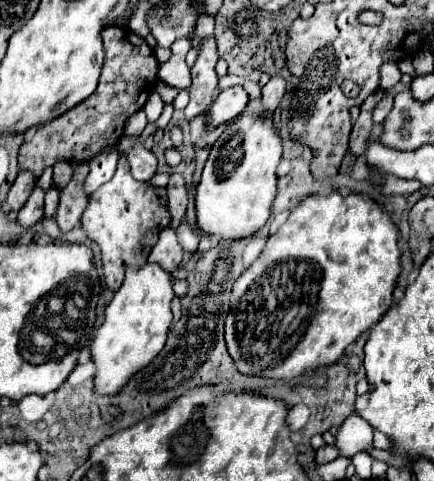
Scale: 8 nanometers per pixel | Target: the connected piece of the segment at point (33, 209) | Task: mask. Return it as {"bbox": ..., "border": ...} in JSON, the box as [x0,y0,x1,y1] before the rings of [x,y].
{"bbox":[17,188,43,228],"border":[[[35,188],[27,200],[27,204],[19,210],[17,214],[17,224],[23,224],[23,228],[31,228],[33,224],[37,224],[43,216],[43,190],[41,188]]]}

